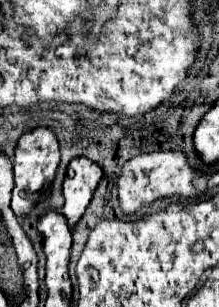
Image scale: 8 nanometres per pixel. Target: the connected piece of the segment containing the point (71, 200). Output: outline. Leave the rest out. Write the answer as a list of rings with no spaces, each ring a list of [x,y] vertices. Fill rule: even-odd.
[[[76,157],[70,161],[64,179],[64,215],[70,225],[78,223],[84,209],[88,207],[96,185],[100,183],[104,171],[98,163],[88,157]]]

